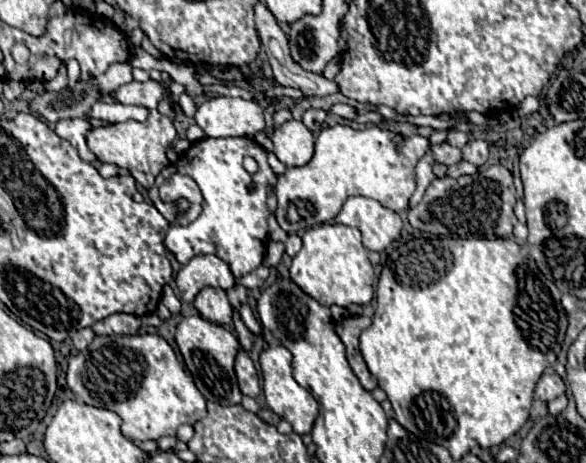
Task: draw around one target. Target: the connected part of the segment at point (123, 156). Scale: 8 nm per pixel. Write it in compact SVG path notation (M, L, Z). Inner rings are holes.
M151 110L147 122L127 120L127 122L117 122L117 124L105 124L101 128L91 128L87 132L87 146L101 162L127 168L131 176L149 190L153 186L155 176L169 164L165 152L175 140L175 136L177 134L175 134L173 122L167 116L159 114L157 110Z

